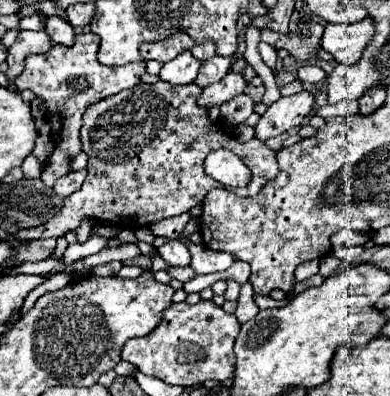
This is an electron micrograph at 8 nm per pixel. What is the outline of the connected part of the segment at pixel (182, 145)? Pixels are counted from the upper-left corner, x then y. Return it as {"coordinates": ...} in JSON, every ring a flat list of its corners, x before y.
{"coordinates":[[158,81,152,85,140,83,134,89,92,103,84,113,84,125,80,129,82,151,88,155,86,181,64,199,62,209,50,221,34,229,16,231,16,241,60,237,80,227,86,219,122,229,138,229,190,211,202,203,210,189,222,187,204,173,204,159,216,149,236,153,252,171,252,181,246,187,228,189,240,197,256,195,280,171,276,151,256,137,244,143,224,131,220,121,212,121,208,109,198,105,200,95,202,87,196,83,174,85]]}

